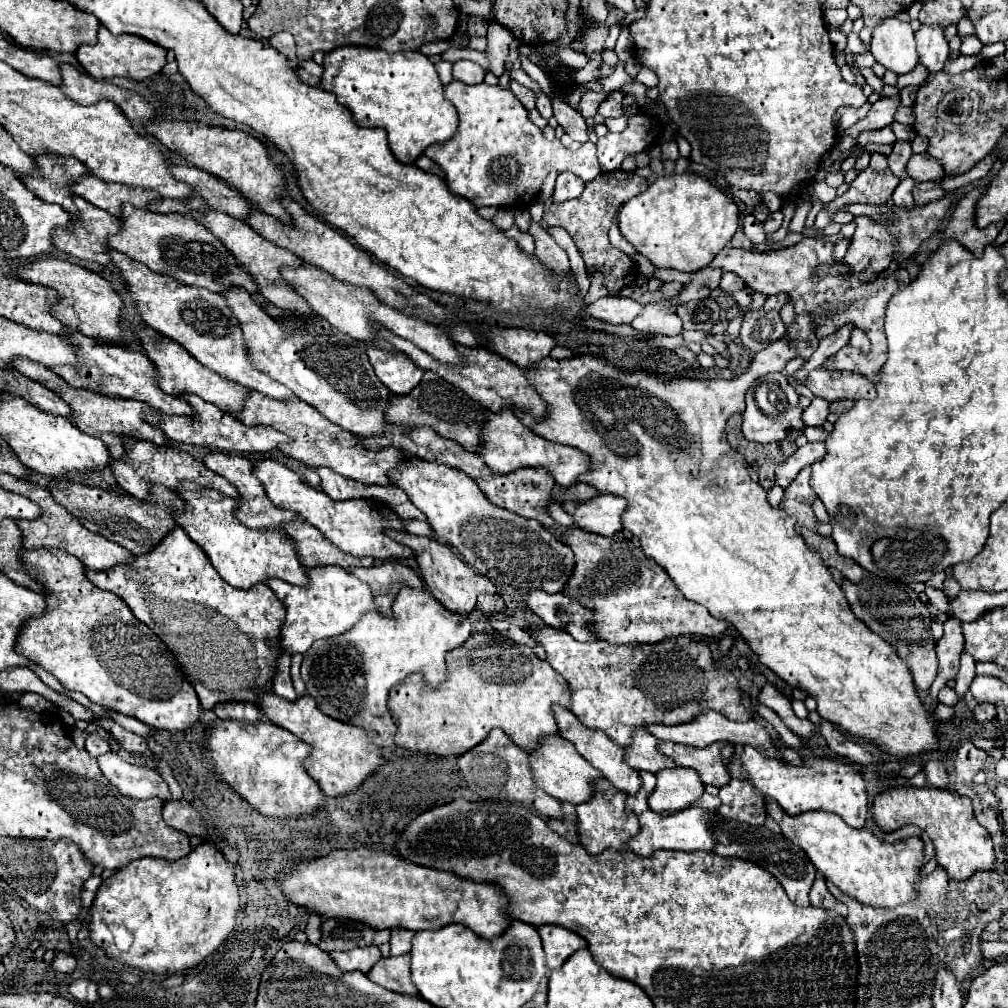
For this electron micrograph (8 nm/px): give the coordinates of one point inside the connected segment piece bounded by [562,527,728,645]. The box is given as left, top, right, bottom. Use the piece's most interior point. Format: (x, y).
(634, 601)

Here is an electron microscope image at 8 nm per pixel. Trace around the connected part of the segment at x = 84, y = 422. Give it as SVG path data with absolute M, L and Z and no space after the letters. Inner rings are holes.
M16 359L16 371L22 373L22 375L26 375L26 377L32 379L32 381L42 383L42 385L48 387L50 391L58 393L58 395L64 399L64 403L68 403L70 409L72 409L72 423L74 423L80 431L84 431L84 433L88 433L88 435L98 437L100 441L104 441L106 447L108 447L108 451L110 451L110 455L112 455L114 459L122 459L122 457L126 455L124 445L122 445L122 439L120 439L122 435L132 435L132 437L144 439L144 441L152 441L152 443L156 443L156 445L172 445L172 443L166 439L166 435L164 435L158 427L152 427L152 425L148 425L148 423L142 419L144 413L156 413L150 405L146 405L146 403L142 403L142 401L120 399L120 397L106 397L106 395L100 395L100 393L96 393L96 391L70 387L62 377L58 377L56 373L52 373L52 371L46 369L46 367L40 367L38 363L28 363L28 359Z

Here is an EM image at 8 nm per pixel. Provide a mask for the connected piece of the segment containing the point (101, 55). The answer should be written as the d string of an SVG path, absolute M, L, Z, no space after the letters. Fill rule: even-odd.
M100 27L98 31L98 43L96 45L82 45L76 51L76 57L80 65L86 69L88 75L96 79L110 79L110 77L130 77L136 81L148 79L162 71L166 65L166 51L142 37L136 35L112 35L106 27Z

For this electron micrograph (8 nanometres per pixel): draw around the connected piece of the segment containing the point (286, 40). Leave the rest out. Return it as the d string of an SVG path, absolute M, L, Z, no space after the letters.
M280 31L276 35L272 35L268 39L268 45L272 45L278 53L282 53L286 59L290 59L292 67L298 67L298 59L296 59L296 43L294 37L288 31Z

